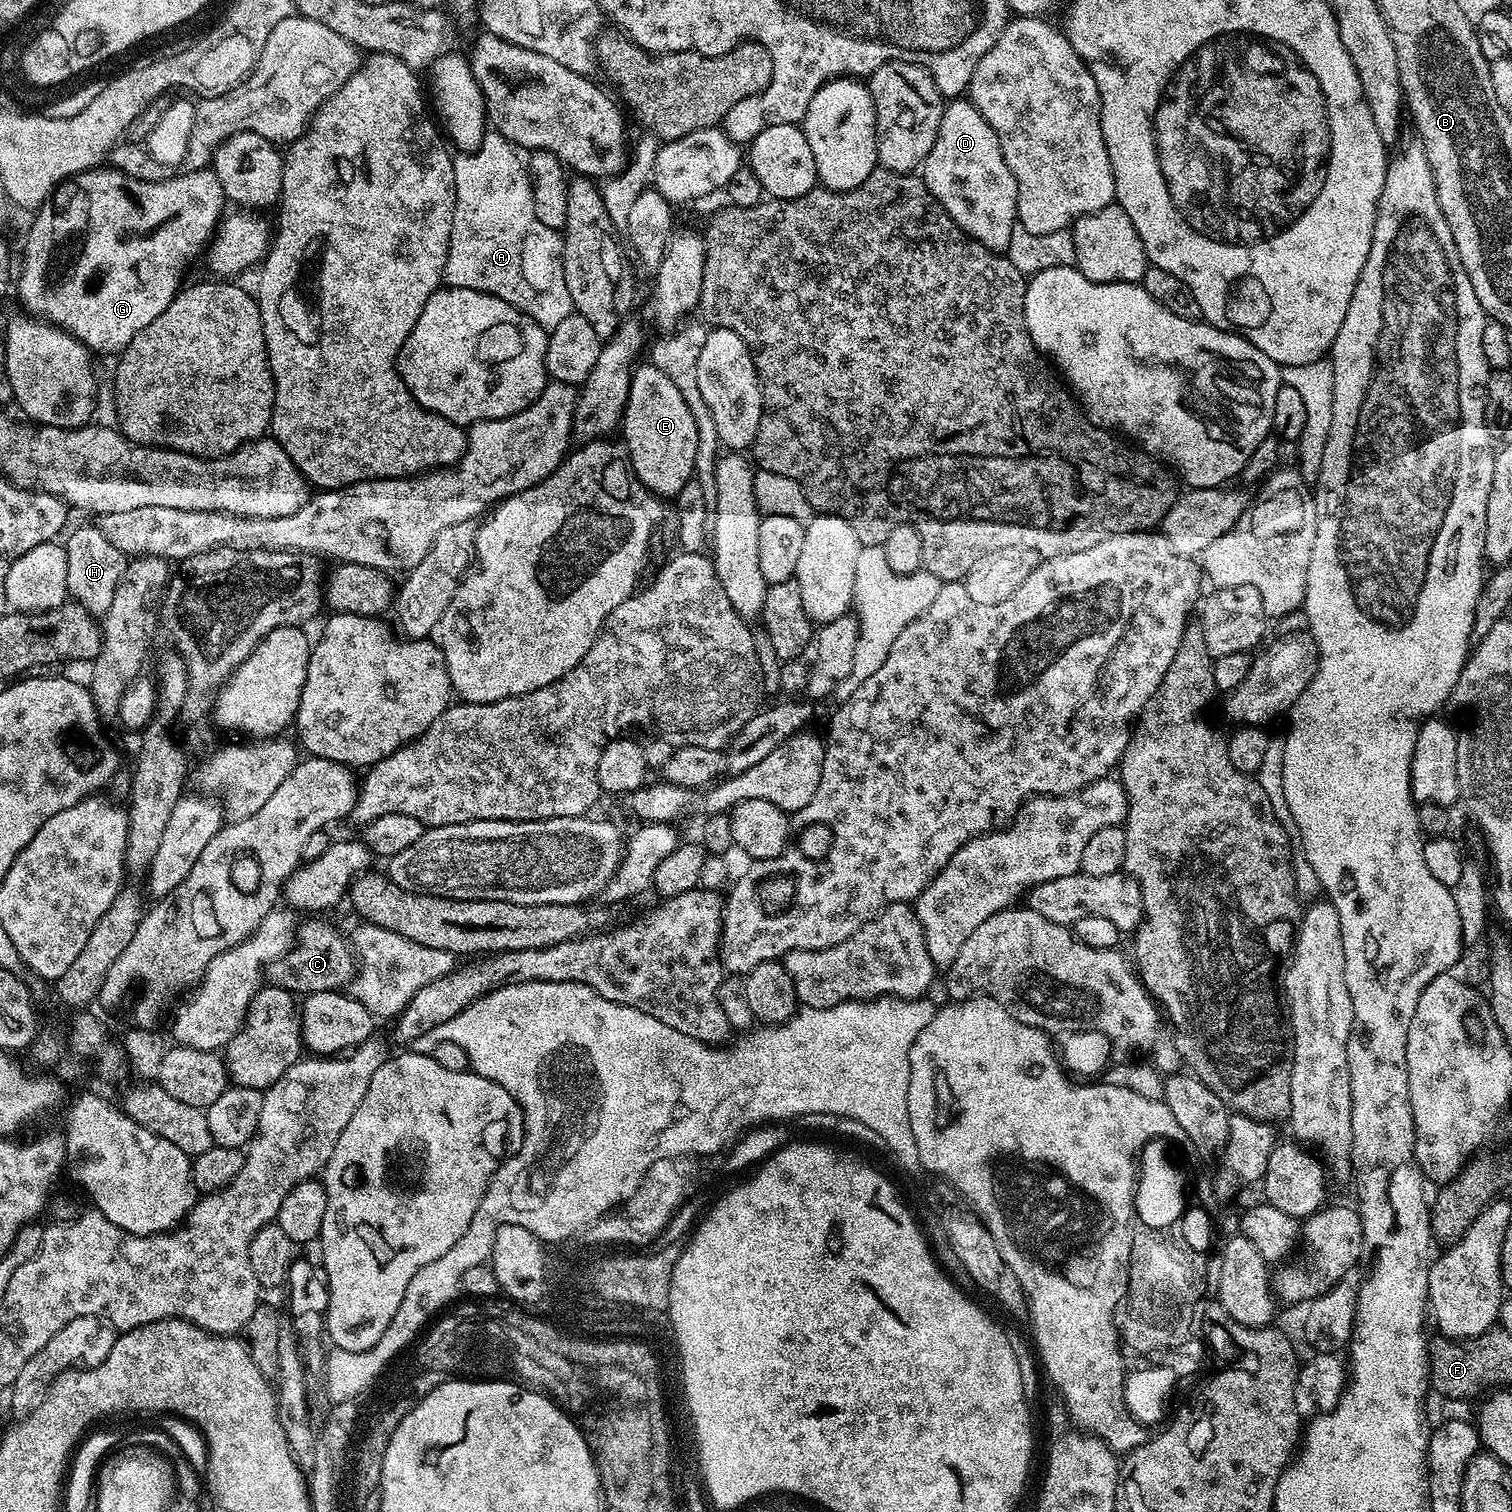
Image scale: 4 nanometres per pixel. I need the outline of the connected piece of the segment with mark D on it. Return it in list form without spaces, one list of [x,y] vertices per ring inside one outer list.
[[[952,98],[945,103],[934,146],[930,146],[930,154],[926,154],[922,165],[922,179],[930,194],[934,194],[967,236],[993,252],[1008,249],[1010,234],[1018,226],[1018,186],[1010,166],[1006,166],[998,134],[994,134],[990,122],[982,118],[971,100]]]

